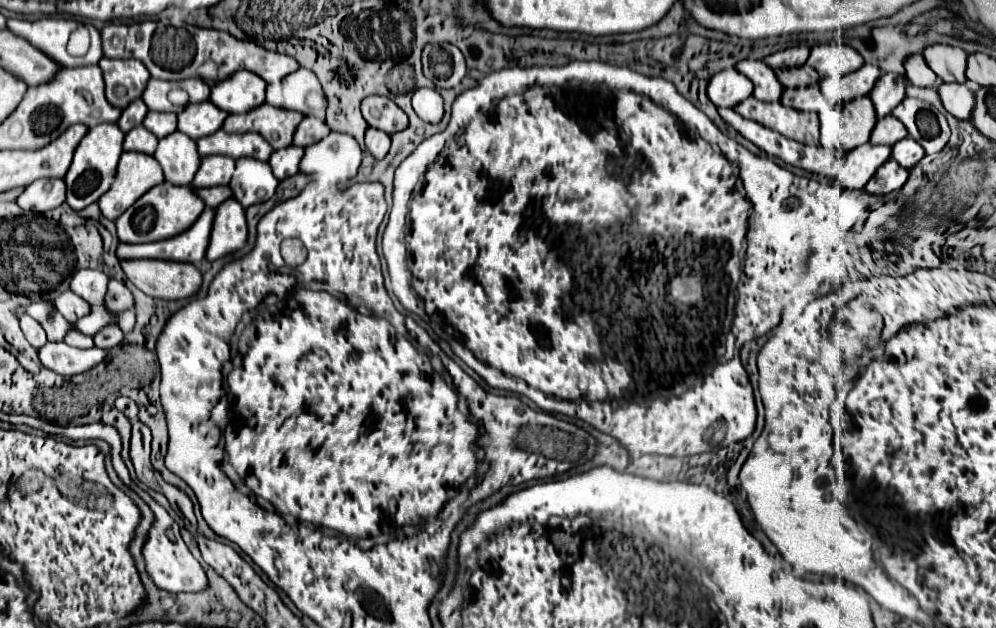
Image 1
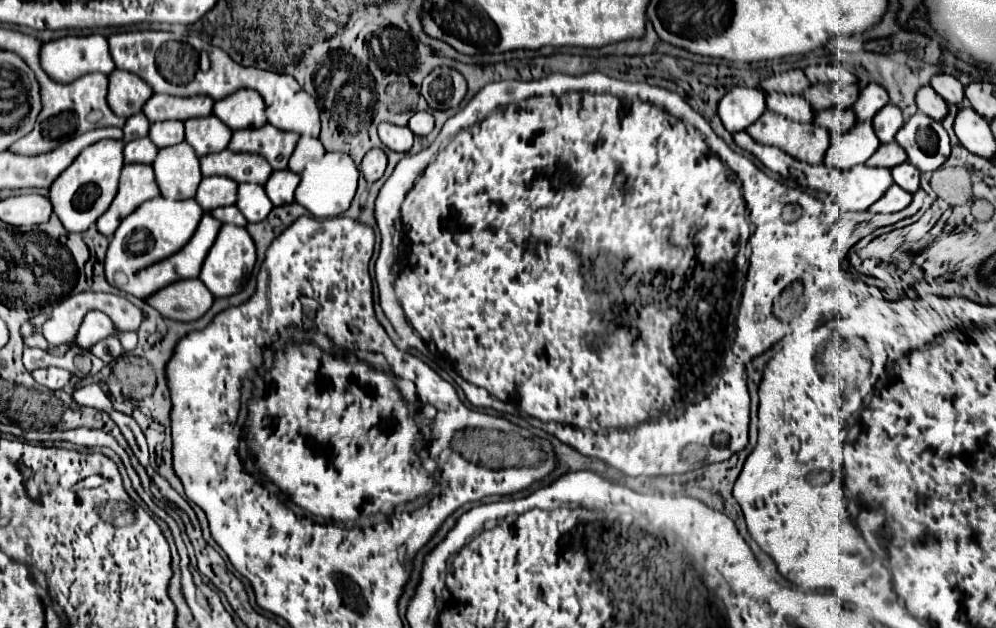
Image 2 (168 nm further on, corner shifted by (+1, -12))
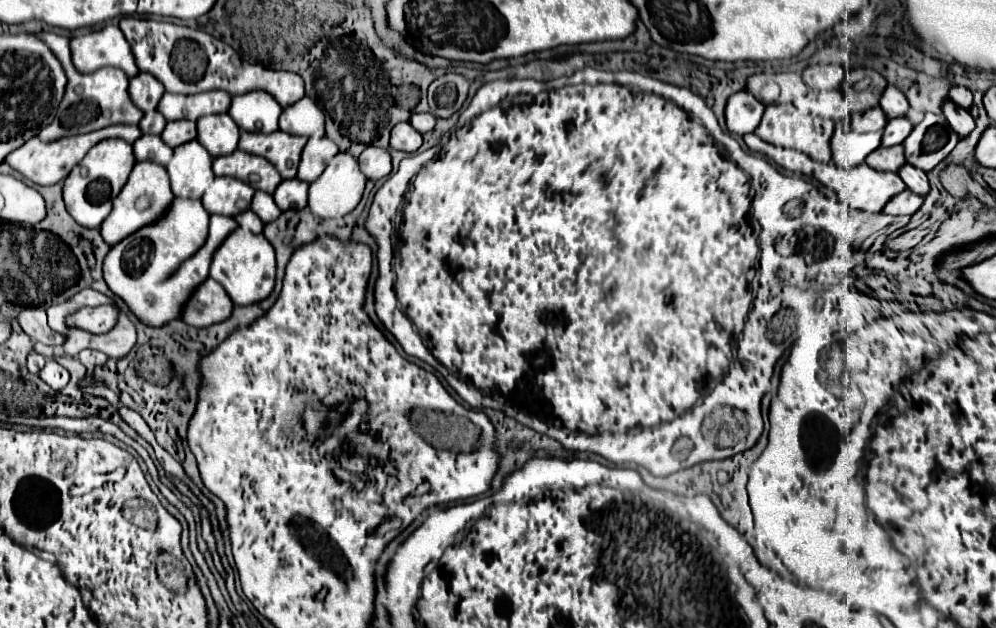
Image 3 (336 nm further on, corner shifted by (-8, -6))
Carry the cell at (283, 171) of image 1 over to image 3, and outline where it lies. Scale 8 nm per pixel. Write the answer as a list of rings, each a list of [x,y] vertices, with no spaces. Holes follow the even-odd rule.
[[[288,179],[278,185],[274,193],[274,201],[278,203],[278,207],[282,207],[282,211],[304,209],[308,205],[306,191],[308,191],[308,183],[300,179]]]

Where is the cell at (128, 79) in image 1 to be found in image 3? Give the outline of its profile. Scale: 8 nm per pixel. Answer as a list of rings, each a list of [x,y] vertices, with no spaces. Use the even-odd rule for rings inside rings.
[[[138,73],[136,77],[132,77],[128,91],[134,105],[142,111],[154,111],[160,97],[164,95],[162,83],[158,83],[158,79],[154,79],[150,73]]]

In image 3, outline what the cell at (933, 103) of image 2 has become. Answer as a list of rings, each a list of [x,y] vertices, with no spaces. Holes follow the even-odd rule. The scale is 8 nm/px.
[[[946,101],[946,105],[944,105],[944,115],[946,115],[950,127],[952,127],[960,137],[968,137],[970,131],[974,129],[974,119],[972,119],[972,115],[970,115],[966,109],[954,105],[952,101]]]

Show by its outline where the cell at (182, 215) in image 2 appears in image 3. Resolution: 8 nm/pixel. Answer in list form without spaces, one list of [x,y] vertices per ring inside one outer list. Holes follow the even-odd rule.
[[[174,199],[170,211],[148,227],[142,227],[132,237],[126,237],[114,245],[102,265],[104,281],[114,295],[118,295],[128,309],[146,327],[164,327],[162,323],[162,303],[150,303],[146,295],[158,289],[168,289],[168,277],[178,269],[178,263],[190,259],[198,247],[203,247],[208,236],[210,214],[198,199]]]

